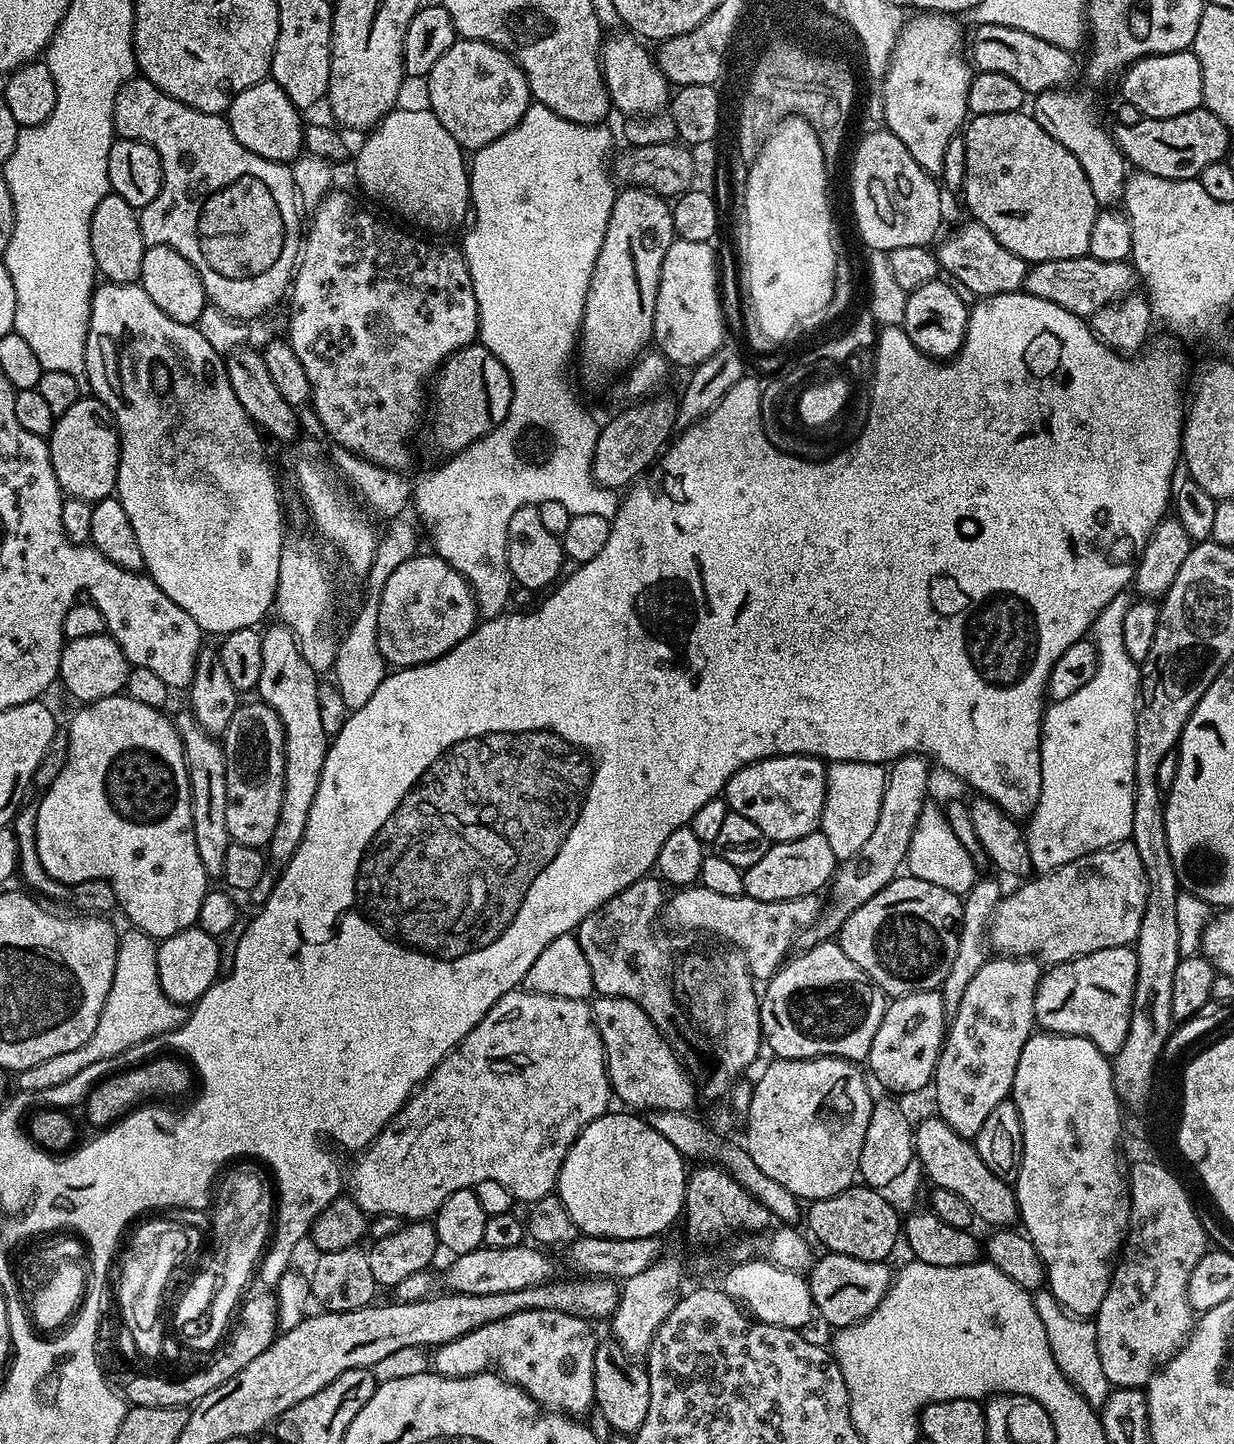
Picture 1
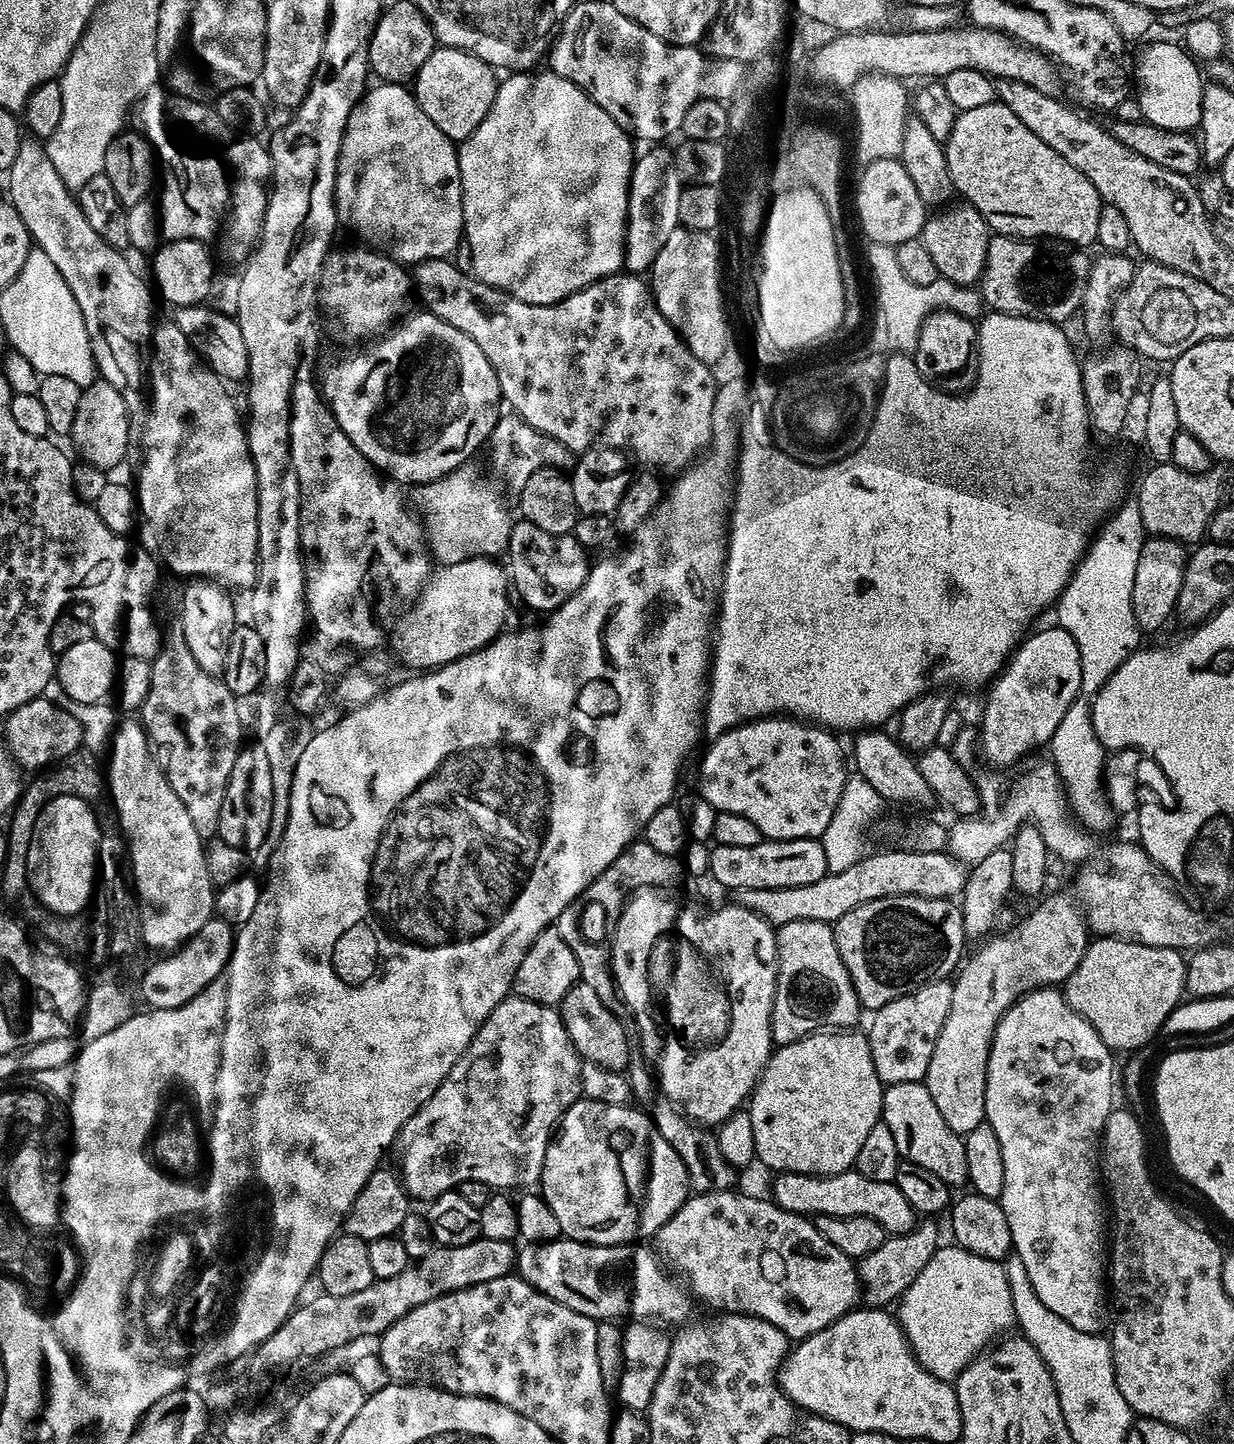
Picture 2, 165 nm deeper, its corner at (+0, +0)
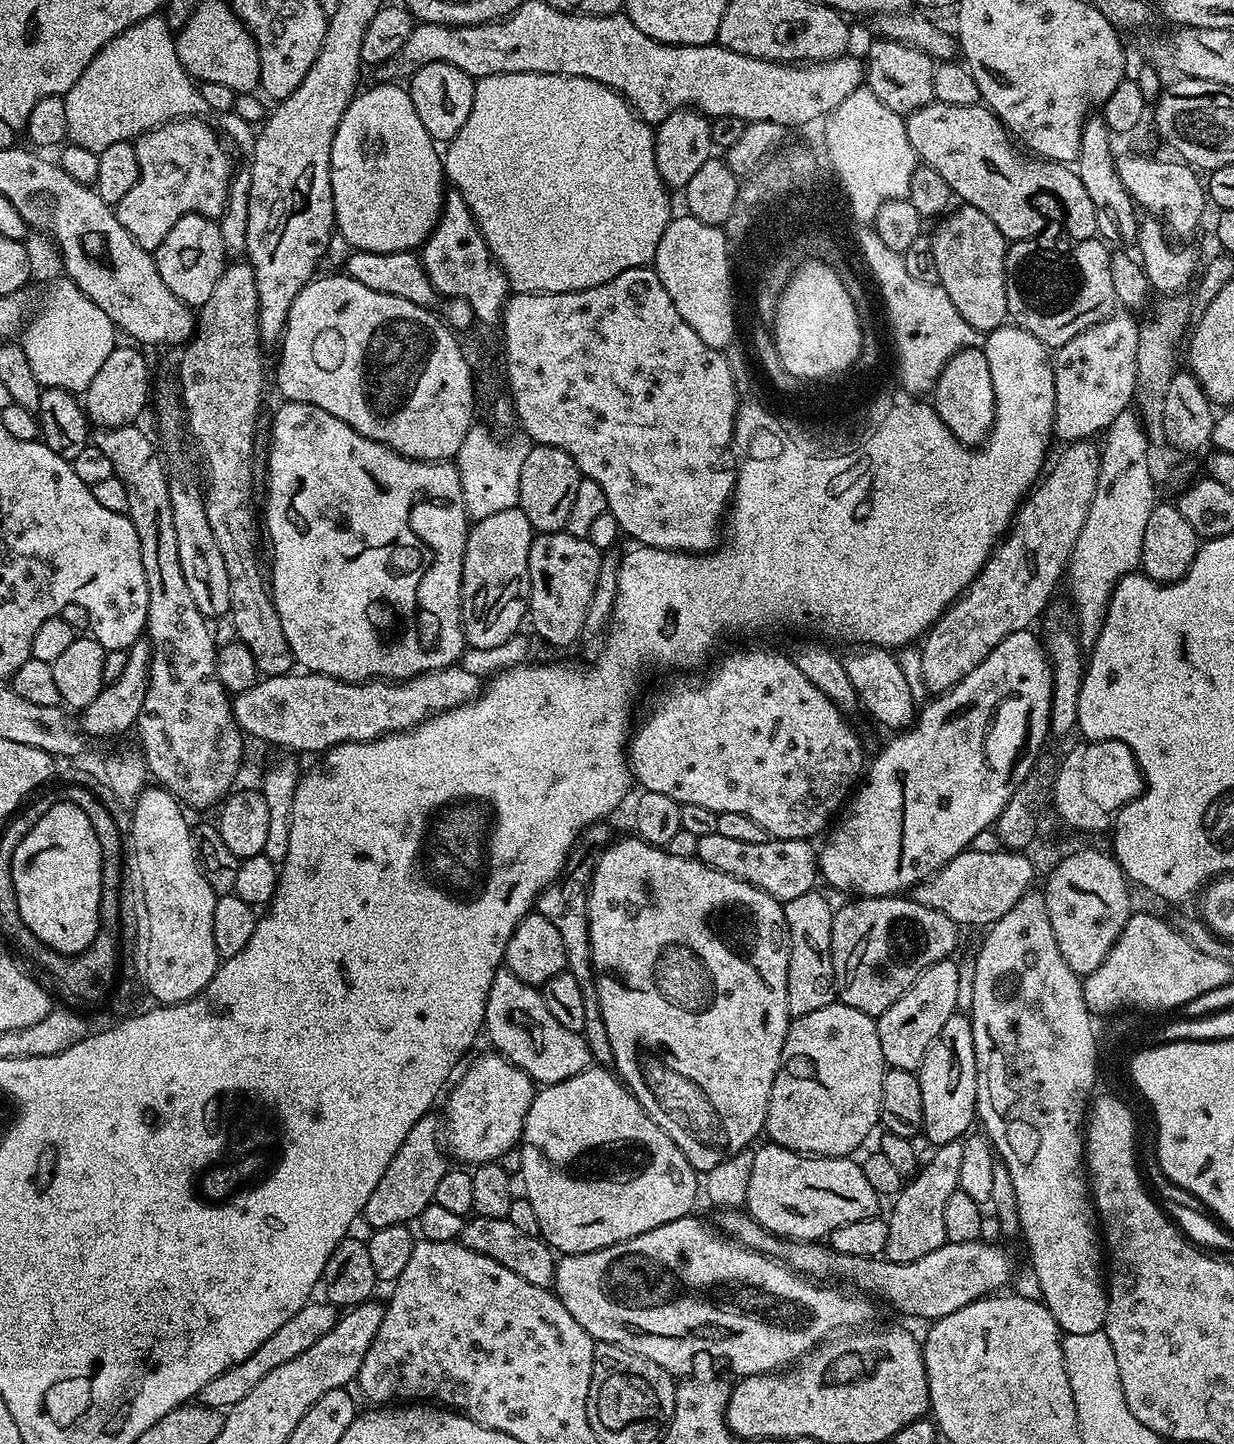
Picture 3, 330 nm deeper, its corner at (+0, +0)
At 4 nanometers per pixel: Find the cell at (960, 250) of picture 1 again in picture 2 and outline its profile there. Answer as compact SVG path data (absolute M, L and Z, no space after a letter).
M993 235L986 250L985 268L978 281L978 291L991 311L1063 325L1064 320L1081 311L1093 257L1087 256L1084 250L1047 252L1038 245L1015 236Z

